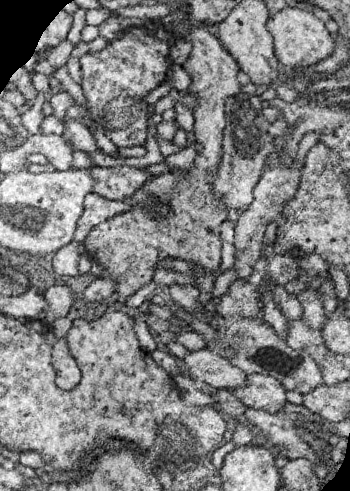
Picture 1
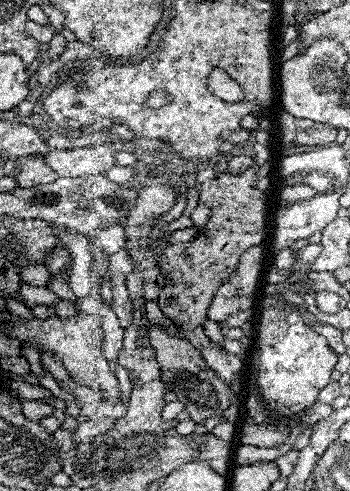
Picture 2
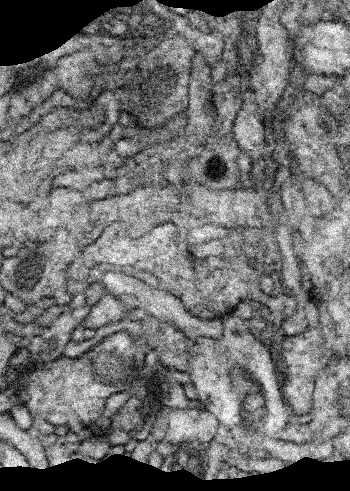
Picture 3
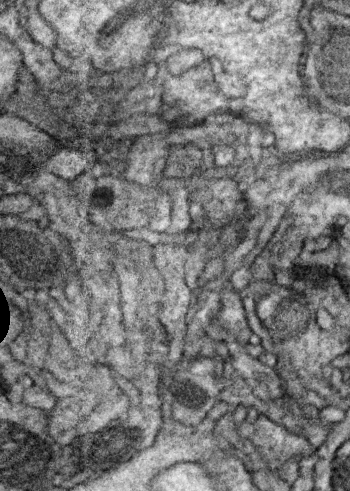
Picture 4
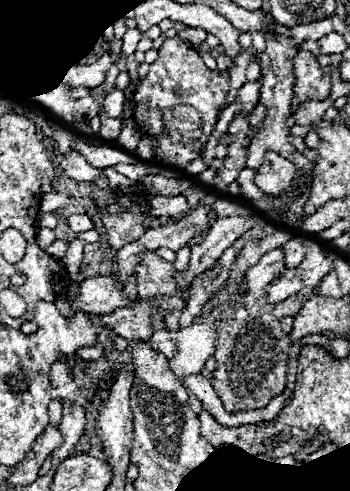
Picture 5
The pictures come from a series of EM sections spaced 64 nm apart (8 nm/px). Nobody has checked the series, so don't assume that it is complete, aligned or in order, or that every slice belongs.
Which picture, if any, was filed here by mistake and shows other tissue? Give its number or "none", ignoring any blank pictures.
none

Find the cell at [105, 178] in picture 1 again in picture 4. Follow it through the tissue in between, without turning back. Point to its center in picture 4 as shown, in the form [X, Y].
[285, 246]

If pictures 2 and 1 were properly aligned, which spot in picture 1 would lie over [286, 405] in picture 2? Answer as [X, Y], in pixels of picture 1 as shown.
[149, 42]

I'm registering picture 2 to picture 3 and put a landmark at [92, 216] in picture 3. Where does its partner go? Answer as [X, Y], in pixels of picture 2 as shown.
[150, 326]

